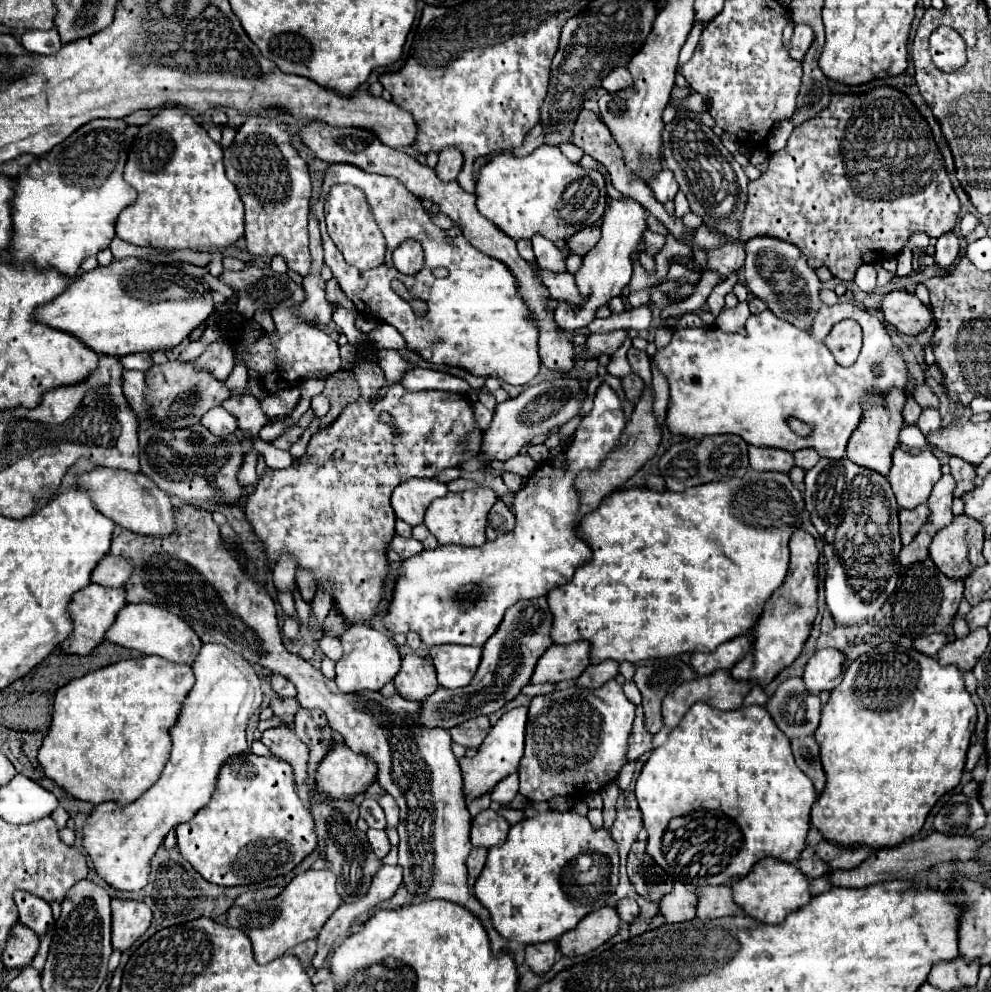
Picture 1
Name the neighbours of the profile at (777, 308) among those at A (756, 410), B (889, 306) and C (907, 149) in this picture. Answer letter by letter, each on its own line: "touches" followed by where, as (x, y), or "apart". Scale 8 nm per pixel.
A: touches (793, 324)
B: apart
C: touches (787, 242)

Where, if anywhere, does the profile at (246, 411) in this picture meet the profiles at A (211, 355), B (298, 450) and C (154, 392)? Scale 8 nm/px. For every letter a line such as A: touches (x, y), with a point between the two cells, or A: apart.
A: apart
B: apart
C: touches (225, 399)

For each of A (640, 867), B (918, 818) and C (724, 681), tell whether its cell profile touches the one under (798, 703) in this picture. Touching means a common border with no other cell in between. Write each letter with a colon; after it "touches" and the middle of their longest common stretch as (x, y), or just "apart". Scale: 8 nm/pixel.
A: apart
B: touches (818, 720)
C: apart

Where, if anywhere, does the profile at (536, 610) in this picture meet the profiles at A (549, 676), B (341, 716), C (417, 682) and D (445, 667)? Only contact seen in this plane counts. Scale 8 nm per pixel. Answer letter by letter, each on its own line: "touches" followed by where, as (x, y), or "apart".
A: touches (538, 660)
B: touches (426, 727)
C: touches (430, 694)
D: touches (470, 680)

